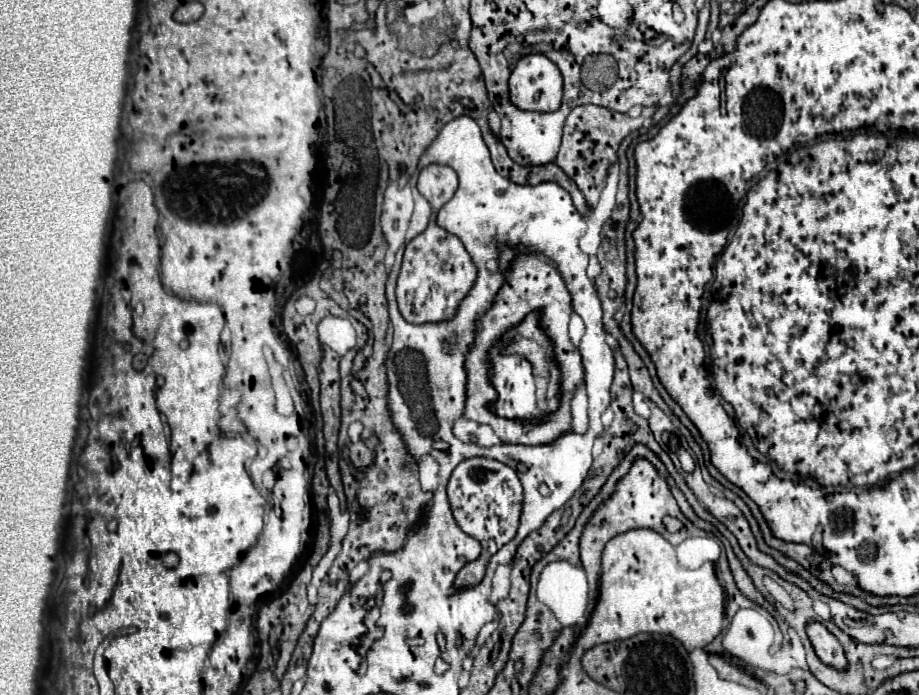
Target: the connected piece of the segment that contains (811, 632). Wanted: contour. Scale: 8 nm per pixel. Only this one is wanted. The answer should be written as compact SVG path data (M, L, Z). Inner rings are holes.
M810 622L806 626L806 630L808 630L808 638L810 638L810 642L812 642L818 658L826 666L830 666L834 670L840 670L840 672L848 668L848 660L846 660L846 654L842 650L840 642L826 630L824 624Z

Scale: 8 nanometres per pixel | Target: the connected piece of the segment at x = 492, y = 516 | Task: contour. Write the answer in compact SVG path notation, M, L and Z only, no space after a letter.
M468 458L460 462L448 480L448 500L456 524L482 544L482 554L496 554L516 536L522 514L522 484L506 464L492 458Z

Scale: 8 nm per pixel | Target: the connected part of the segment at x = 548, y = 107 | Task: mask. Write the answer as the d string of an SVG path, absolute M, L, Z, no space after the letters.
M544 54L522 56L510 76L510 100L520 110L552 112L562 102L562 74Z

